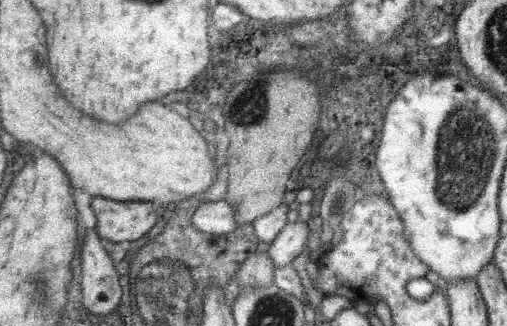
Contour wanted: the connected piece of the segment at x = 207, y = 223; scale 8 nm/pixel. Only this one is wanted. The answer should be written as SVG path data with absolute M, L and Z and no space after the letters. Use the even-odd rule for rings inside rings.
M225 200L200 204L191 221L198 230L215 235L228 234L238 226L235 210Z

